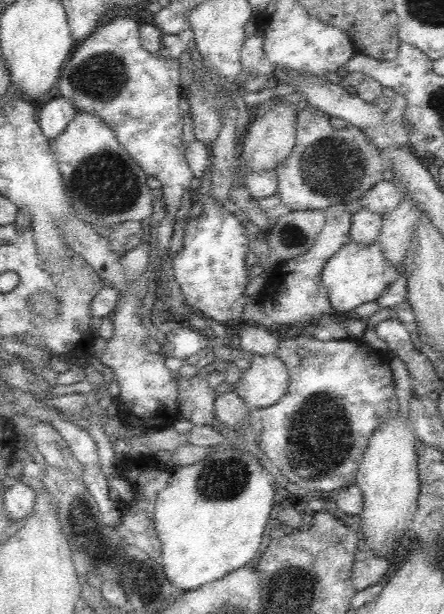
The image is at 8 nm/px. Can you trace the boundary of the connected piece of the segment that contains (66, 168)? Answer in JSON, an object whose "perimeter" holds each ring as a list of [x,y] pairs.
{"perimeter":[[[78,110],[74,118],[66,125],[64,132],[51,139],[50,149],[58,163],[64,190],[68,195],[73,214],[79,215],[97,228],[114,226],[127,220],[140,222],[144,218],[155,218],[151,189],[146,185],[148,175],[144,174],[129,153],[116,141],[114,131],[95,114]]]}

